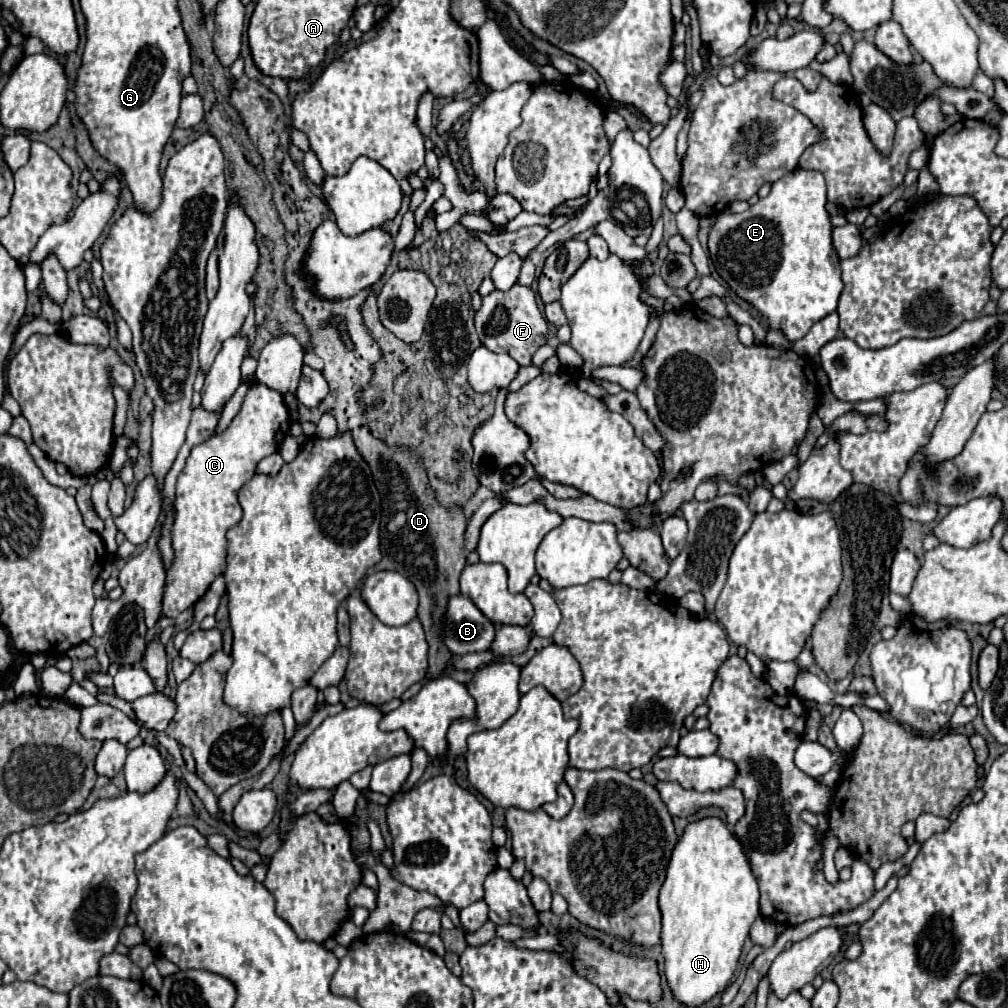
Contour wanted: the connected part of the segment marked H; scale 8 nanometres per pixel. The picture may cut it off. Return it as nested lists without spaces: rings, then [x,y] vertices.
[[[708,816],[696,822],[688,822],[680,840],[674,846],[672,858],[666,868],[666,880],[660,888],[660,912],[662,912],[662,954],[666,980],[674,992],[674,996],[688,1004],[696,1006],[710,1000],[716,992],[722,992],[742,954],[742,946],[748,938],[750,926],[760,916],[760,892],[758,882],[752,874],[748,856],[740,846],[740,840],[728,824],[718,816]]]

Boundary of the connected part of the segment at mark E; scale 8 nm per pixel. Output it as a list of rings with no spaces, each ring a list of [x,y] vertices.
[[[800,168],[800,180],[798,180],[796,176],[792,176],[792,174],[786,174],[784,178],[776,180],[776,182],[772,184],[772,190],[770,190],[770,194],[768,194],[766,198],[760,198],[760,200],[758,200],[754,206],[750,206],[746,212],[742,212],[742,214],[718,214],[716,224],[712,226],[712,232],[710,232],[710,238],[708,238],[710,258],[712,258],[712,262],[714,262],[716,270],[718,270],[718,274],[728,282],[728,286],[730,286],[732,290],[736,290],[738,296],[742,296],[744,300],[748,300],[772,328],[784,330],[786,338],[792,340],[792,342],[800,340],[800,338],[810,330],[810,326],[812,326],[814,322],[818,322],[820,318],[824,318],[824,316],[828,316],[830,312],[836,310],[840,292],[842,292],[842,288],[844,288],[842,278],[840,278],[840,258],[838,258],[836,248],[834,248],[834,244],[832,244],[832,222],[830,222],[830,214],[828,214],[828,210],[826,210],[826,202],[828,202],[828,198],[826,198],[826,182],[824,182],[824,176],[822,176],[820,172],[816,172],[816,170],[804,170],[804,168]]]

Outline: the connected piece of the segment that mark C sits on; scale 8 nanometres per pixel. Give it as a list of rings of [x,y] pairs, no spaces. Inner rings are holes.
[[[254,384],[248,388],[242,408],[228,428],[192,448],[176,484],[172,522],[174,560],[166,572],[164,616],[174,618],[194,606],[206,594],[214,578],[226,570],[226,532],[242,518],[236,492],[254,476],[258,462],[278,450],[288,430],[290,414],[282,394],[264,384]]]

